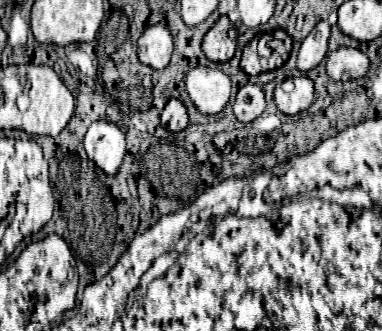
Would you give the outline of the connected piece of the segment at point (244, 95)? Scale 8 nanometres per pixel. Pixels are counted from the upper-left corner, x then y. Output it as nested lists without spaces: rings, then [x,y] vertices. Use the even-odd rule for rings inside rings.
[[[248,83],[238,89],[236,101],[234,101],[234,115],[238,117],[238,121],[244,121],[244,123],[254,121],[258,115],[262,115],[264,109],[266,109],[266,99],[260,85]]]

